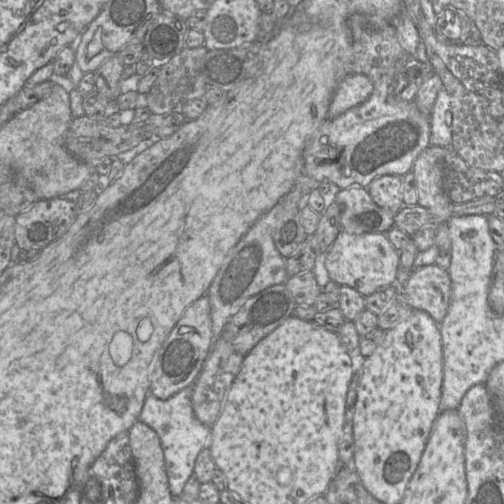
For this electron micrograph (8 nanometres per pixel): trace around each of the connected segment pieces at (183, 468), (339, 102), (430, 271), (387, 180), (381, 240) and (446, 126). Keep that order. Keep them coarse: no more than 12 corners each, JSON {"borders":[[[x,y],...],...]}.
{"borders":[[[193,386],[148,394],[139,416],[160,438],[169,489],[182,495],[211,428]],[[364,74],[347,75],[337,85],[327,118],[363,103],[373,91]],[[412,269],[401,289],[413,309],[442,322],[451,296],[448,271]],[[383,175],[366,189],[379,207],[404,206],[402,177]],[[341,230],[323,260],[366,297],[396,283],[386,233]],[[444,87],[430,115],[430,145],[451,147],[450,97]]]}

